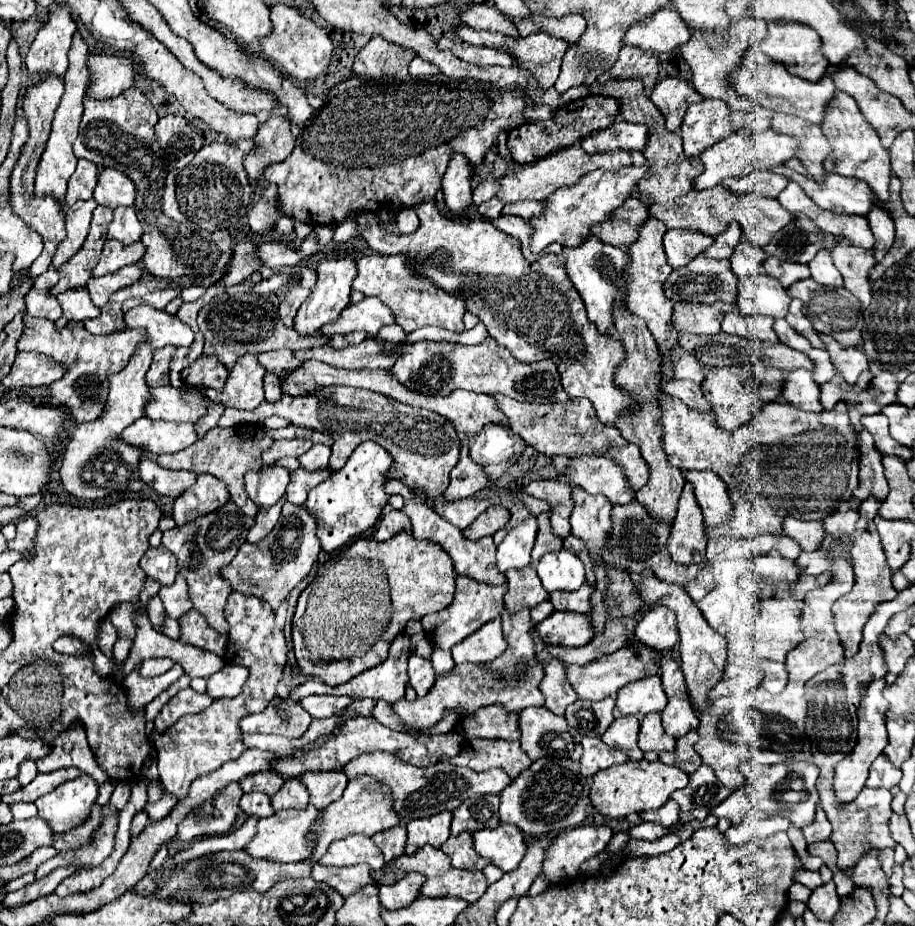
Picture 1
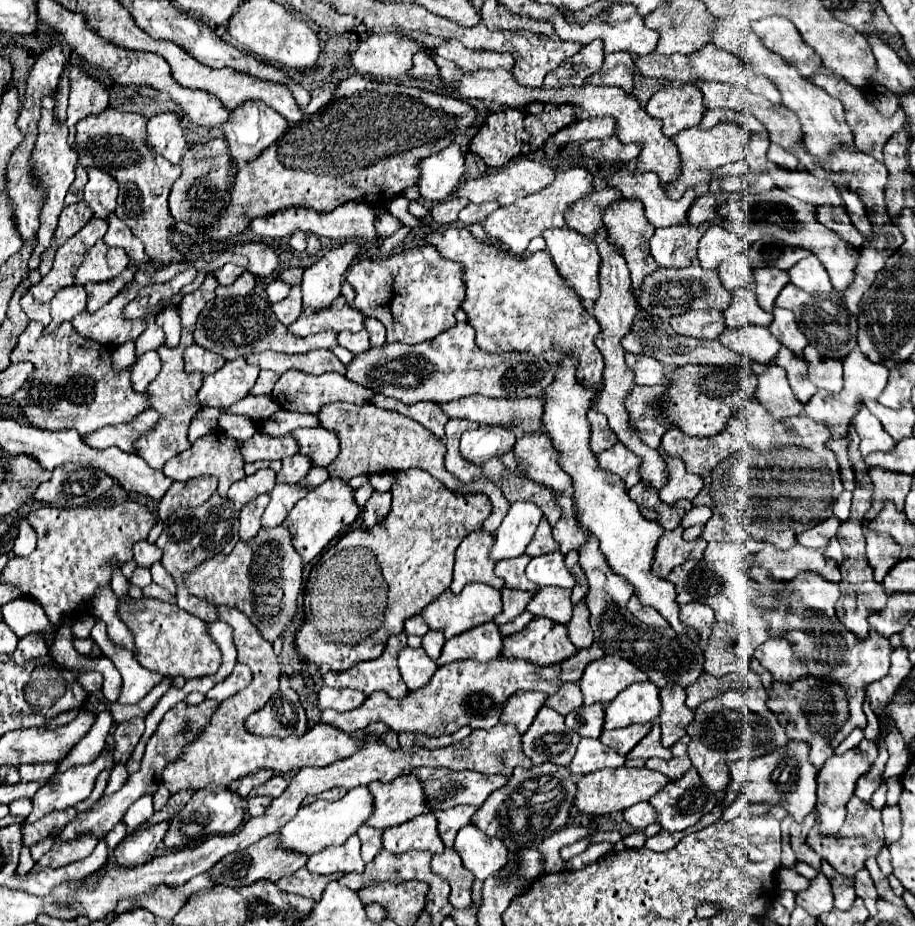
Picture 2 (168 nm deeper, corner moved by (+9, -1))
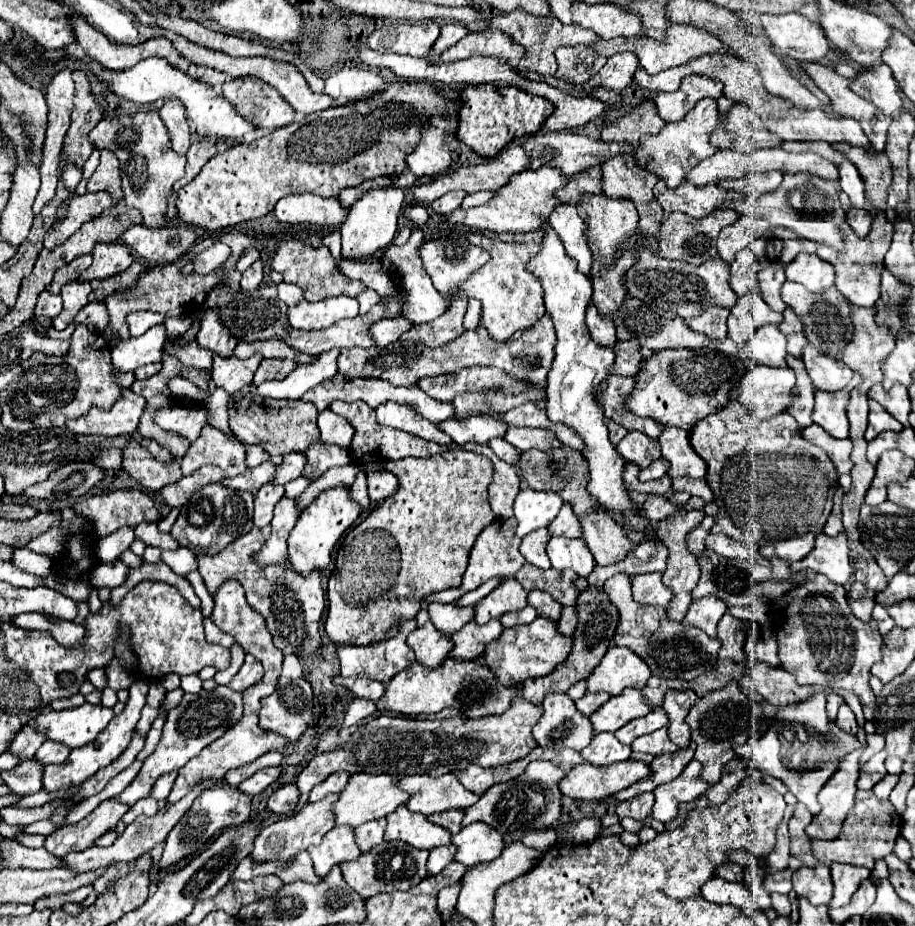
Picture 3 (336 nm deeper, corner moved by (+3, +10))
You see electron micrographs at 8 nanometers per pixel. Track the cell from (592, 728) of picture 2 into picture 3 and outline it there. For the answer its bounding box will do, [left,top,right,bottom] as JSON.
[575,693,611,717]

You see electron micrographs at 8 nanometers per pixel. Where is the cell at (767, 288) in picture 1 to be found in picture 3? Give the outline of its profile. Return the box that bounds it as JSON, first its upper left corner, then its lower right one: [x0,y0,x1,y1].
[727,291,783,349]

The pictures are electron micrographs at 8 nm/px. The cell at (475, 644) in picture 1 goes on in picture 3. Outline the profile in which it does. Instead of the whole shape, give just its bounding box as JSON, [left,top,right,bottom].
[451,619,503,661]

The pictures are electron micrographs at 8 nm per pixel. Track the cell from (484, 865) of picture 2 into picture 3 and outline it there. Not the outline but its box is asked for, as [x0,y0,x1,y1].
[453,823,505,867]

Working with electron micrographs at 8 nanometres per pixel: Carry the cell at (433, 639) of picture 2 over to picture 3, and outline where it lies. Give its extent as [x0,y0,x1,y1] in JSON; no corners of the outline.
[429,603,473,637]

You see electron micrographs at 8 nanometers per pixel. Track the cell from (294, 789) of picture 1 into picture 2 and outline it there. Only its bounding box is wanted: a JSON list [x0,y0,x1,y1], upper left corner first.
[253,776,289,798]

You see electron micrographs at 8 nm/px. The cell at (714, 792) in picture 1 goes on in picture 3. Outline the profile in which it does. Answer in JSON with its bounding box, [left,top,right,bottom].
[651,759,709,823]

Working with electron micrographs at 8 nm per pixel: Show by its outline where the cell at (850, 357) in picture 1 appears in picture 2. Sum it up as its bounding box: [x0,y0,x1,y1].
[803,346,843,392]

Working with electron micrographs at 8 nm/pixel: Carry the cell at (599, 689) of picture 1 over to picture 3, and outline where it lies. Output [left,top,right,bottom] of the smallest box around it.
[587,647,651,695]

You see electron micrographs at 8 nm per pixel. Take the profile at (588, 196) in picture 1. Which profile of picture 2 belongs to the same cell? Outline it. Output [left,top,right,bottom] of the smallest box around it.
[479,168,595,254]

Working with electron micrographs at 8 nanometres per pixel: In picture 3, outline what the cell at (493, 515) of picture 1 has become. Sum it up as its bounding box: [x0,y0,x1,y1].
[325,449,495,645]

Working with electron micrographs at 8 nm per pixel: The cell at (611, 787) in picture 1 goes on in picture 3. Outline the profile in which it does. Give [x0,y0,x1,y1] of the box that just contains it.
[561,761,651,801]

